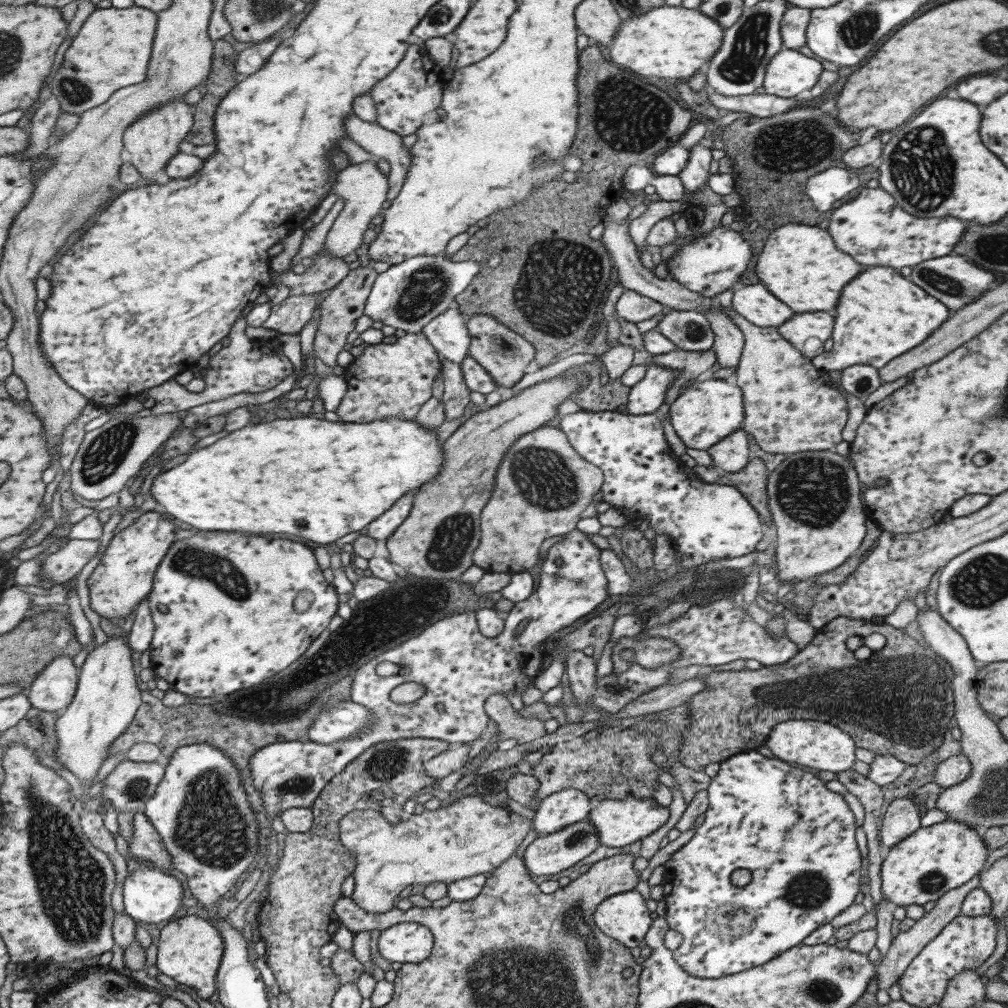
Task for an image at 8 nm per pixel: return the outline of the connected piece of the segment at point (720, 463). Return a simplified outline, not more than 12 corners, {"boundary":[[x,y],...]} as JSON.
{"boundary":[[739,428],[707,450],[724,473],[749,462],[747,434]]}

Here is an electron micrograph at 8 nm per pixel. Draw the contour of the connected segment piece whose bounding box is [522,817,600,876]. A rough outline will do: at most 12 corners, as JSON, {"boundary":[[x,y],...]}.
{"boundary":[[585,817],[539,835],[522,861],[549,876],[589,856],[599,844]]}

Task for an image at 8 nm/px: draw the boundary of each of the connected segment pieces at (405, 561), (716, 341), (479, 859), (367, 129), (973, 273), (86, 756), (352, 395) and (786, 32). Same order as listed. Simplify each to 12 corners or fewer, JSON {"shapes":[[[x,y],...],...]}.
{"shapes":[[[559,374],[470,416],[386,538],[401,572],[473,565],[495,472],[588,376]],[[717,307],[702,315],[721,368],[737,366],[742,332]],[[465,795],[395,824],[338,820],[350,900],[392,910],[409,884],[491,872],[529,830]],[[344,120],[346,136],[389,164],[387,200],[400,191],[412,163],[402,136],[361,120]],[[945,255],[911,267],[910,281],[959,310],[993,274]],[[128,640],[87,653],[55,719],[56,760],[82,782],[141,695]],[[421,331],[343,369],[342,422],[411,420],[441,359]],[[787,6],[780,20],[784,48],[805,46],[810,12]]]}

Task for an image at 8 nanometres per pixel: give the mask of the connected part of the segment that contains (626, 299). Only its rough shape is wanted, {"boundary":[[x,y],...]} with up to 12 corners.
{"boundary":[[623,290],[615,314],[641,322],[666,308],[652,298]]}

